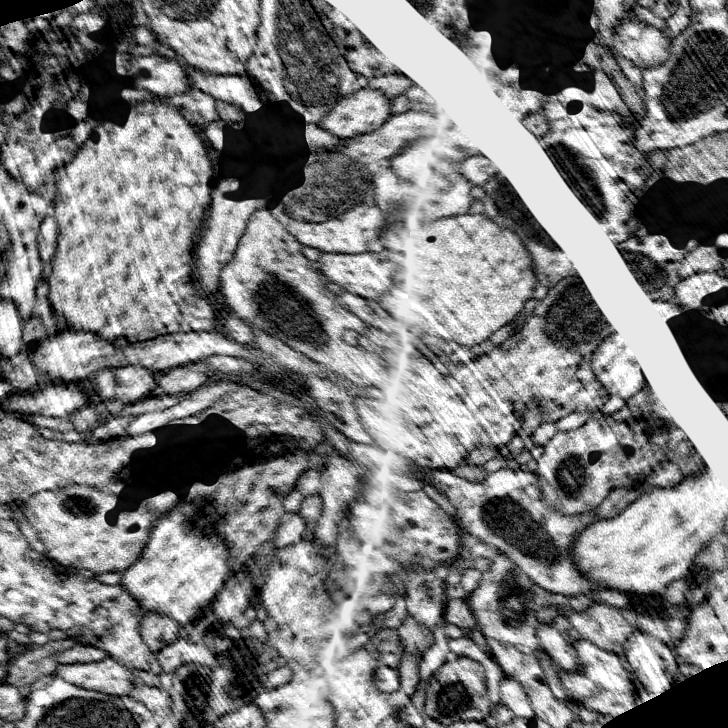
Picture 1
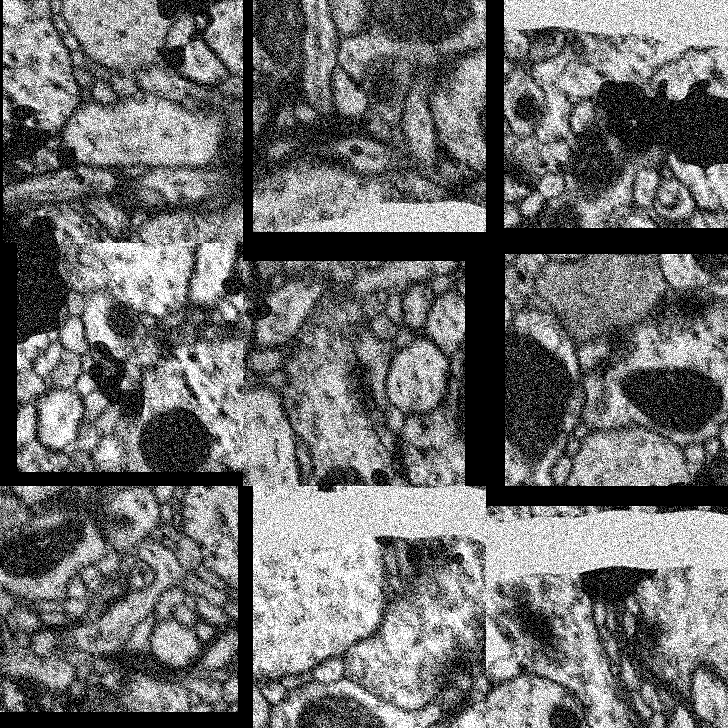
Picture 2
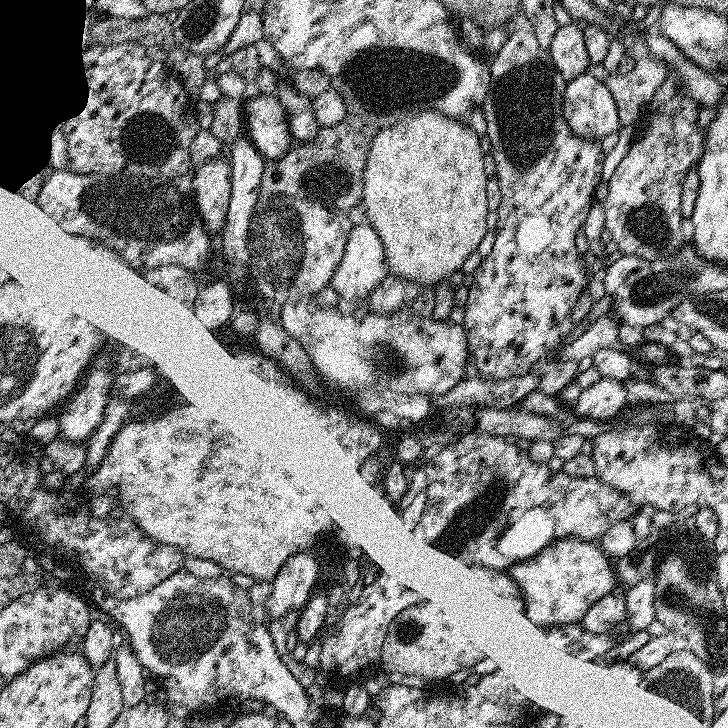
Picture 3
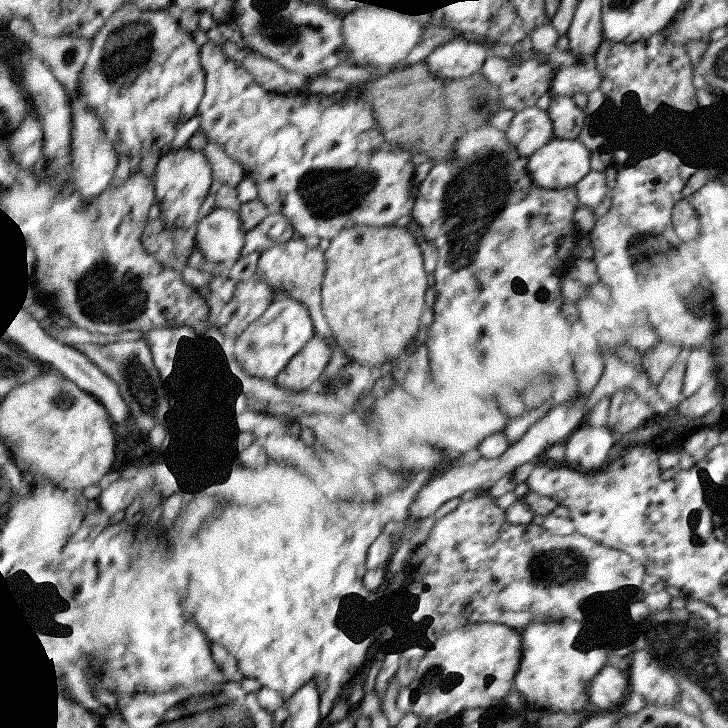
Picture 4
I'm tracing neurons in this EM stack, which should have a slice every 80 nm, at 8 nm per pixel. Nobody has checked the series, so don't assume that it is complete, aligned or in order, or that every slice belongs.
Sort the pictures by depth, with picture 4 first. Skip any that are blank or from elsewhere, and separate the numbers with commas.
4, 2, 3, 1

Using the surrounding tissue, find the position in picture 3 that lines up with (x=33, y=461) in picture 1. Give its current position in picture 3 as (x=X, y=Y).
(x=357, y=631)

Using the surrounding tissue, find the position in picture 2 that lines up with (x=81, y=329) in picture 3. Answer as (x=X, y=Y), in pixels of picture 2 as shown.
(x=437, y=85)

